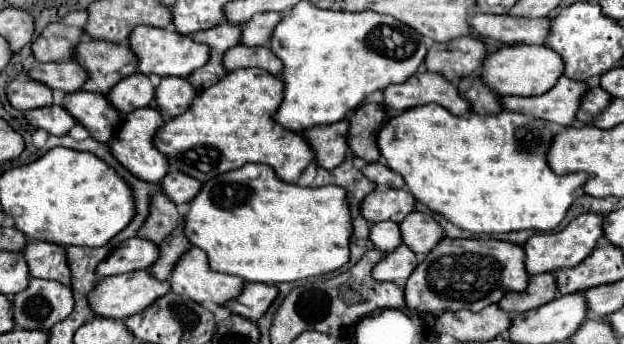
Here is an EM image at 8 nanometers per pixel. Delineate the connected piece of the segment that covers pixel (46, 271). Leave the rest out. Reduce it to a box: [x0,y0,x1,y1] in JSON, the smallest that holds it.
[24,240,72,284]

